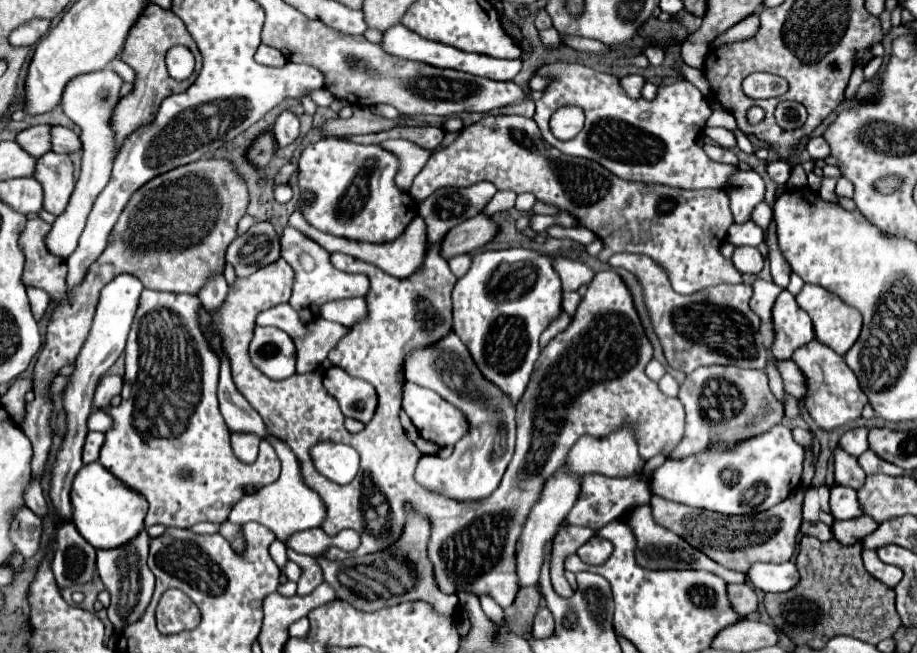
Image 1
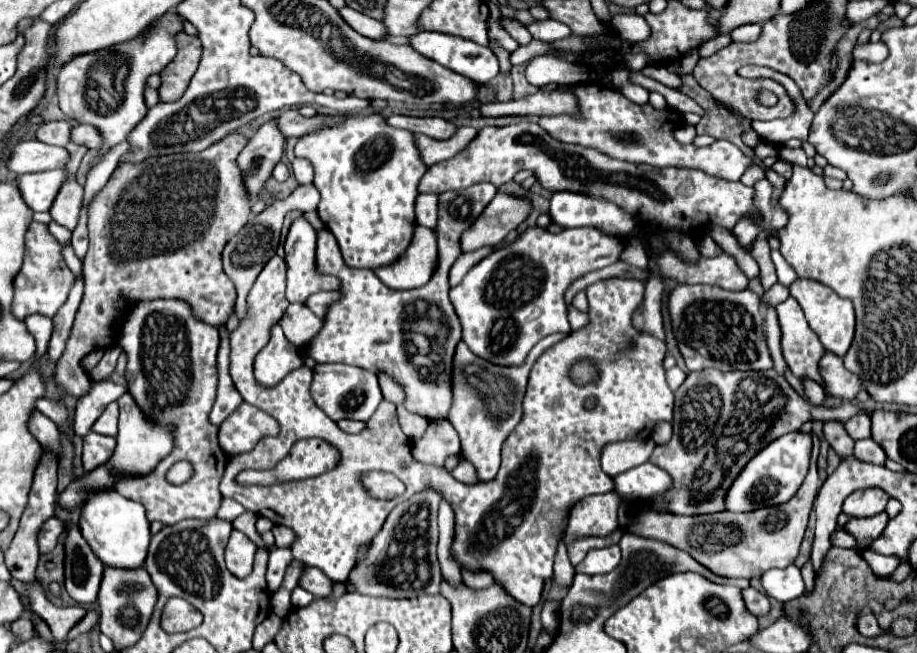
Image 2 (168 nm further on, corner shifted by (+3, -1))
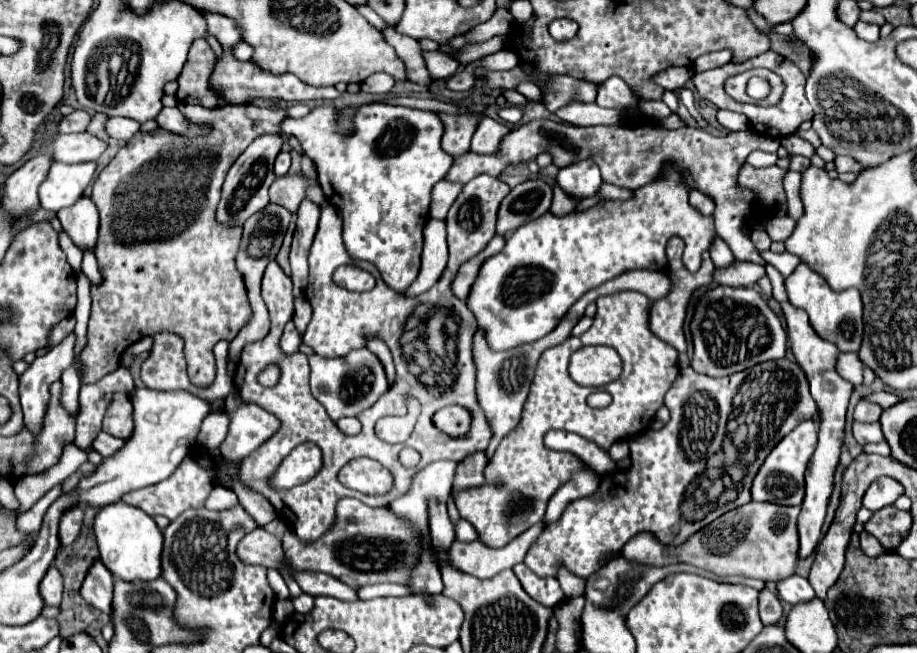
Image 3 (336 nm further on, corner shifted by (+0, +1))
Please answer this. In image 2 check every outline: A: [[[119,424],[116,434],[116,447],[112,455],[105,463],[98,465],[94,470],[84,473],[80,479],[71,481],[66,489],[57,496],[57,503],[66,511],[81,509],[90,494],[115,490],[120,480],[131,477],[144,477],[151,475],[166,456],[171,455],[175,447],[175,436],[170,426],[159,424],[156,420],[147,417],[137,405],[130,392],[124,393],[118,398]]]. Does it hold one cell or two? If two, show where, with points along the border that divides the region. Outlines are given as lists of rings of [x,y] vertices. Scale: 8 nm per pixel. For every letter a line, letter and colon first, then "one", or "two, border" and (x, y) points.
A: one

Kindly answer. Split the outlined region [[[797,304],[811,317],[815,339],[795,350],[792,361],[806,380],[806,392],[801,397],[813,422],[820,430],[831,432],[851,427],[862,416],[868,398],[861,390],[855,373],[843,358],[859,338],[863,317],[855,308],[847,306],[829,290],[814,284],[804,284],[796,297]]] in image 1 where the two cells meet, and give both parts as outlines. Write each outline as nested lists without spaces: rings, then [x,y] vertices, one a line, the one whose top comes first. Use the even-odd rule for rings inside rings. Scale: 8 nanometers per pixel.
[[[806,283],[801,292],[797,294],[796,301],[811,317],[815,339],[832,348],[840,356],[844,356],[859,338],[863,325],[862,314],[855,308],[847,306],[835,294],[829,293],[829,290]]]
[[[813,339],[800,346],[792,357],[793,363],[801,370],[806,380],[806,392],[801,397],[813,422],[820,430],[831,432],[842,427],[851,427],[862,416],[868,398],[861,390],[855,373],[840,356],[826,344]]]

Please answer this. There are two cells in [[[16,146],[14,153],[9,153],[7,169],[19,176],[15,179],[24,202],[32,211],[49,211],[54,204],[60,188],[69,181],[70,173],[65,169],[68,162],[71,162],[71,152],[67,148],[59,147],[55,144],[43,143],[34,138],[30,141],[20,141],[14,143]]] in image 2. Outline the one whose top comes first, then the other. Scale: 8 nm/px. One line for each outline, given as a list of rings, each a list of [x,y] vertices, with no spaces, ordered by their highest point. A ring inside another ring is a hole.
[[[34,138],[14,143],[14,153],[9,153],[7,169],[16,174],[36,173],[65,168],[71,162],[71,152],[55,144],[43,143]]]
[[[65,168],[19,175],[17,182],[24,202],[32,211],[49,211],[60,188],[69,181],[70,173]]]

